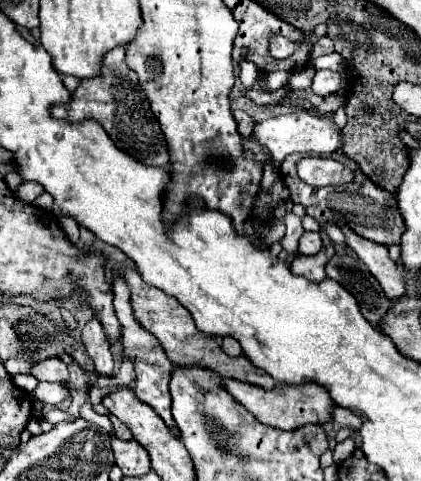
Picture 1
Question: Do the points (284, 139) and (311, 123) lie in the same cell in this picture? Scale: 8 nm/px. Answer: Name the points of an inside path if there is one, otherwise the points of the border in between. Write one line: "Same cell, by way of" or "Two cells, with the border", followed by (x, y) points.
Same cell, by way of (298, 129)

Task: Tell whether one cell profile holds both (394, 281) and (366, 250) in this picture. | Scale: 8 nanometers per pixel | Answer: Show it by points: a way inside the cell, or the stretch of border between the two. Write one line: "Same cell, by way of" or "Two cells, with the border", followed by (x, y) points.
Same cell, by way of (379, 269)

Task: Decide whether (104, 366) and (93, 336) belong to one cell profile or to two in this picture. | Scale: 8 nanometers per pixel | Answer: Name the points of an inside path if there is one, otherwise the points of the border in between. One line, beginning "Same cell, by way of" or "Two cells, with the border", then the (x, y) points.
Same cell, by way of (100, 353)

